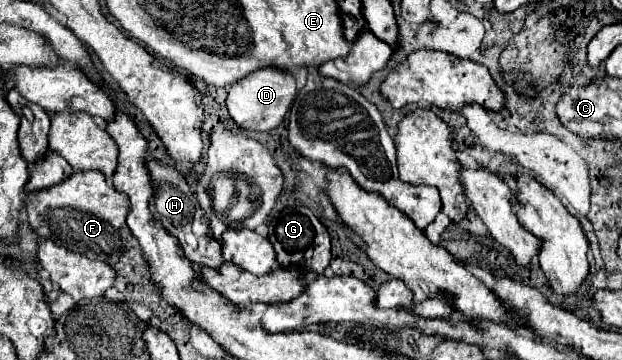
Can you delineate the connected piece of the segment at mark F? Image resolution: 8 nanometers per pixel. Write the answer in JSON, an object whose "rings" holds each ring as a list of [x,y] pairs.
{"rings":[[[77,170],[61,184],[25,194],[25,210],[31,228],[41,238],[57,242],[57,246],[65,246],[67,250],[85,254],[91,260],[109,260],[111,256],[117,256],[117,250],[123,250],[125,238],[131,234],[125,224],[129,198],[107,184],[105,176],[97,170]]]}

